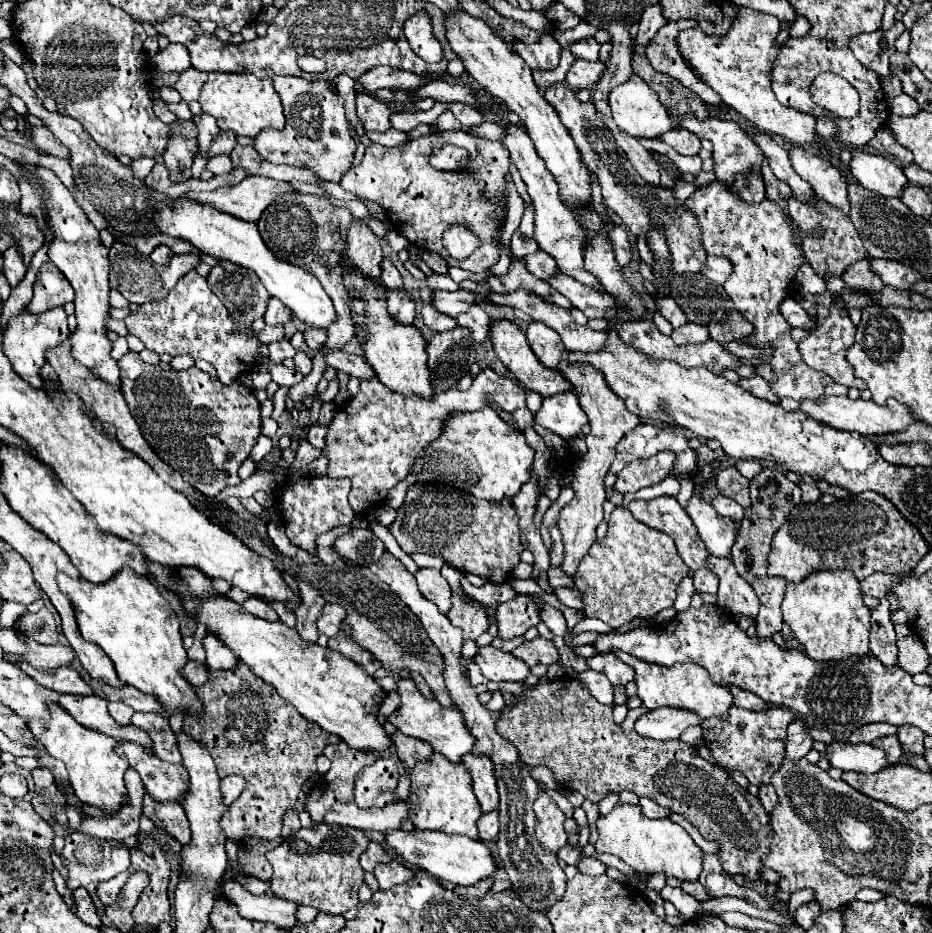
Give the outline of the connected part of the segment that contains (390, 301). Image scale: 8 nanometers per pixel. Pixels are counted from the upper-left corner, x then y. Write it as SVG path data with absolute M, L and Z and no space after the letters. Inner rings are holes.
M387 291L387 311L401 325L411 325L415 319L415 303L407 291Z

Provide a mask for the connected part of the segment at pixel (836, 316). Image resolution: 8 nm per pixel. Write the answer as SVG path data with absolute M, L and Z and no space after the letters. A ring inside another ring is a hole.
M833 303L831 307L823 307L823 305L815 305L817 307L817 331L809 333L809 337L801 339L799 341L799 353L803 357L803 361L817 369L817 371L823 371L827 373L831 379L835 379L835 383L841 383L845 387L855 387L855 389L867 389L867 385L853 377L853 367L845 361L845 351L847 347L853 343L853 337L855 337L855 325L847 313L847 309L839 307L837 303Z

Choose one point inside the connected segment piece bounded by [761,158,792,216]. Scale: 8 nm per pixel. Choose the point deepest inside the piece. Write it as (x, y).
(776, 190)

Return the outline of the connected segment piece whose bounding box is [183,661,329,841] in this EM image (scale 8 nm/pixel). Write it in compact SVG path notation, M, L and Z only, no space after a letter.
M237 661L235 671L209 671L209 675L211 679L197 687L197 695L205 705L205 717L201 723L191 717L184 717L183 731L211 753L219 777L239 775L247 781L243 793L223 813L223 833L229 841L241 841L245 837L275 839L281 833L283 813L295 807L303 783L311 777L311 773L317 771L315 757L321 755L329 743L329 733L325 733L319 725L303 719L303 715L299 715L291 703L283 701L277 691L269 683L263 683L263 679L259 679L245 663Z

